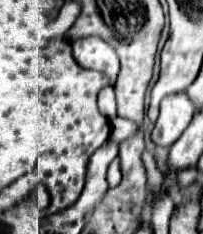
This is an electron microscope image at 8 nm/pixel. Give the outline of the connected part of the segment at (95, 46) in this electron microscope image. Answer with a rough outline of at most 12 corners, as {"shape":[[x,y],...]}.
{"shape":[[100,38],[72,42],[82,68],[102,72],[114,88],[120,66]]}

